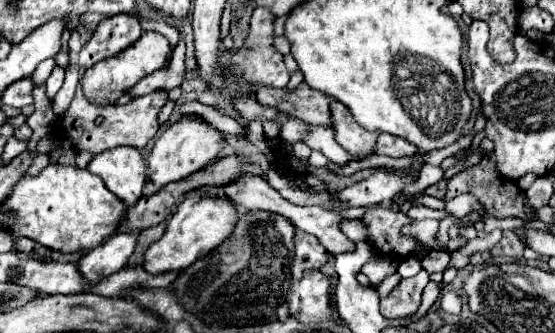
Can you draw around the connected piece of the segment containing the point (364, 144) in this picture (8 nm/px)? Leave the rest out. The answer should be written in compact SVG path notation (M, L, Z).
M332 100L332 126L336 132L336 142L344 146L352 156L370 156L374 142L378 138L376 132L364 130L350 114L350 110L342 104Z

